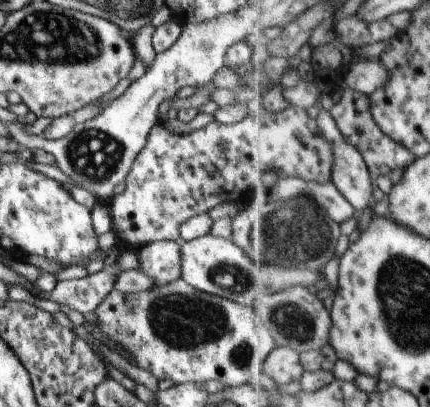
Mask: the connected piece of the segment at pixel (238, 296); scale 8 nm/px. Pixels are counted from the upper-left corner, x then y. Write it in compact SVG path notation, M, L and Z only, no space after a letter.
M206 234L189 242L180 242L181 278L196 290L215 295L231 302L254 308L256 298L262 300L269 294L285 292L295 287L310 287L316 274L303 267L270 265L266 260L256 261L246 255L234 242Z

